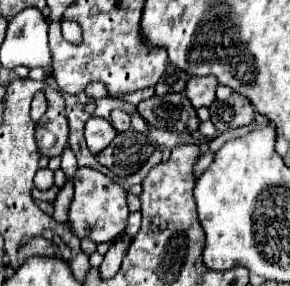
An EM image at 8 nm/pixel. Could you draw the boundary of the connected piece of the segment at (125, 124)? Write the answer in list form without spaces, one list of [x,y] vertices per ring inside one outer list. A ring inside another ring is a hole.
[[[114,109],[110,115],[110,121],[116,127],[116,131],[128,131],[130,129],[130,115],[122,109]]]

